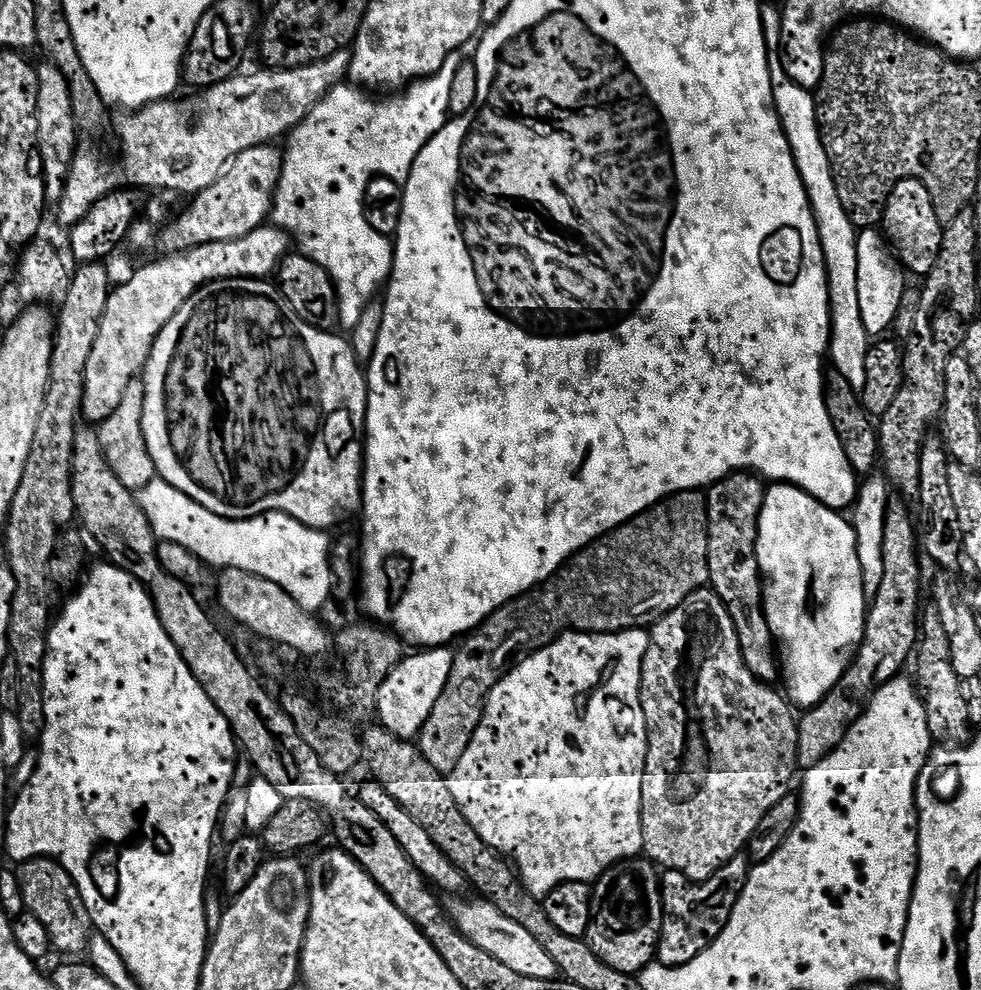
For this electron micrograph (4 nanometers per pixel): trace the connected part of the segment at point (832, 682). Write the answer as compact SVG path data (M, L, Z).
M776 482L764 493L762 514L758 526L758 542L756 543L758 566L760 567L764 590L764 613L778 649L778 664L782 669L782 680L784 676L784 684L788 687L788 692L786 691L787 699L800 710L813 708L815 704L822 702L822 698L826 698L836 689L836 684L844 677L844 673L847 672L849 664L852 663L855 657L857 648L864 640L864 622L868 618L870 600L864 591L864 583L862 582L862 566L858 562L858 550L856 549L856 531L845 517L843 520L840 516L843 515L837 509L826 507L822 501L816 500L810 494L799 491L793 484Z

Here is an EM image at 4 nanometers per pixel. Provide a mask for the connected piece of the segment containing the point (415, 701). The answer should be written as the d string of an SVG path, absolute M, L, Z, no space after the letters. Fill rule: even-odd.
M451 647L430 648L417 651L417 656L405 655L404 661L382 682L376 695L374 711L378 715L378 723L390 734L403 740L415 741L420 735L422 726L426 726L426 718L430 718L430 710L434 710L438 698L446 690L446 682L450 678L452 669Z

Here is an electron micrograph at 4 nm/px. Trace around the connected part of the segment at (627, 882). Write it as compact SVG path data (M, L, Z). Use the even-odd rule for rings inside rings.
M647 858L622 860L612 868L607 868L592 889L592 917L588 923L587 942L594 954L606 966L619 972L639 974L647 964L657 959L660 935L664 925L664 890L662 872Z

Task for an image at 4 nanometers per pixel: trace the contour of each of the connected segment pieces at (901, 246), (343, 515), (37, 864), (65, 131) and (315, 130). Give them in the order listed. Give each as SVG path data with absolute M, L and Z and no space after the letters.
M903 180L894 186L884 207L882 232L905 273L912 275L913 272L917 278L923 278L934 270L934 262L938 262L938 250L942 246L944 225L938 222L932 195L922 182Z
M267 279L215 280L212 284L202 286L184 303L182 310L178 310L178 314L174 314L174 318L170 318L170 322L166 322L162 334L158 334L158 338L154 342L148 364L144 367L142 373L142 379L144 381L144 441L150 450L150 456L154 458L154 462L156 463L156 474L159 479L170 482L170 486L182 490L182 494L194 498L194 502L206 506L206 510L210 510L222 518L249 520L267 512L281 512L311 528L332 530L335 524L346 523L355 512L357 515L361 511L364 502L364 446L366 443L366 425L368 423L368 378L365 369L362 367L362 361L356 357L351 343L345 337L343 340L342 337L336 336L337 333L335 331L323 332L321 328L310 326L288 305L284 295L280 293L279 287L272 286L269 292L264 292L268 288L268 283L269 281Z
M46 856L29 858L19 865L18 875L24 907L31 916L44 923L52 939L53 949L57 953L59 951L87 953L88 943L92 941L94 935L92 919L86 910L86 902L82 902L74 878L70 878L70 874L60 862L50 860Z
M47 62L36 64L38 74L38 134L36 135L36 152L38 164L41 164L44 177L44 198L49 205L59 205L64 184L70 174L72 159L76 157L76 132L78 125L74 118L74 102L70 98L70 86L66 82L66 74L58 70L58 66Z
M460 52L450 54L450 58L446 58L446 62L442 66L442 70L438 70L429 76L426 80L418 80L408 85L399 94L392 94L389 100L375 100L375 95L369 94L365 89L359 86L353 86L348 82L336 84L329 90L326 95L318 101L314 106L314 110L310 110L310 114L298 127L293 128L286 137L288 148L283 149L284 165L280 171L280 181L276 183L276 195L272 198L272 210L270 220L275 227L287 232L289 237L298 247L299 255L310 258L314 262L318 262L318 266L322 266L322 270L326 270L326 274L330 274L330 278L336 284L336 295L340 297L340 324L344 326L351 325L360 319L362 310L373 299L372 292L381 291L382 286L387 285L388 277L392 274L392 261L394 259L394 244L391 239L382 234L378 234L378 230L374 230L374 226L370 226L370 222L364 220L364 195L366 194L366 186L377 176L384 176L388 180L393 180L395 184L403 185L408 179L410 170L414 166L414 162L418 158L418 154L432 139L443 130L445 124L450 119L448 107L450 106L450 85L454 82L454 74L458 70L458 66L462 62Z

